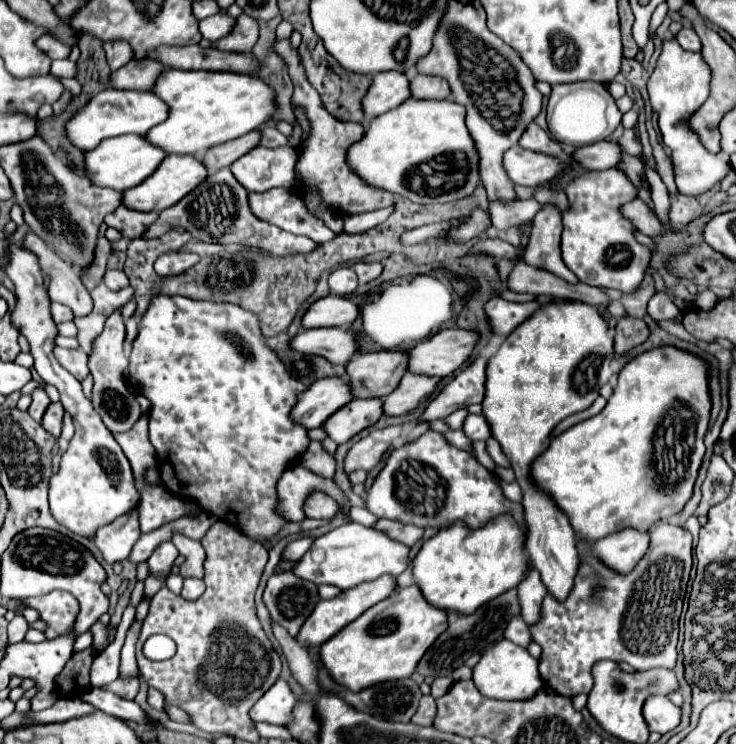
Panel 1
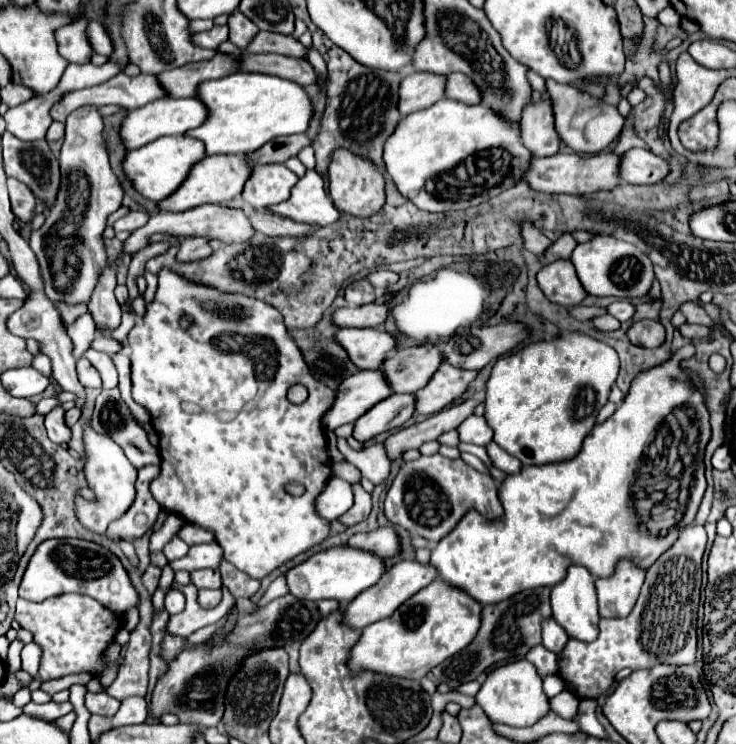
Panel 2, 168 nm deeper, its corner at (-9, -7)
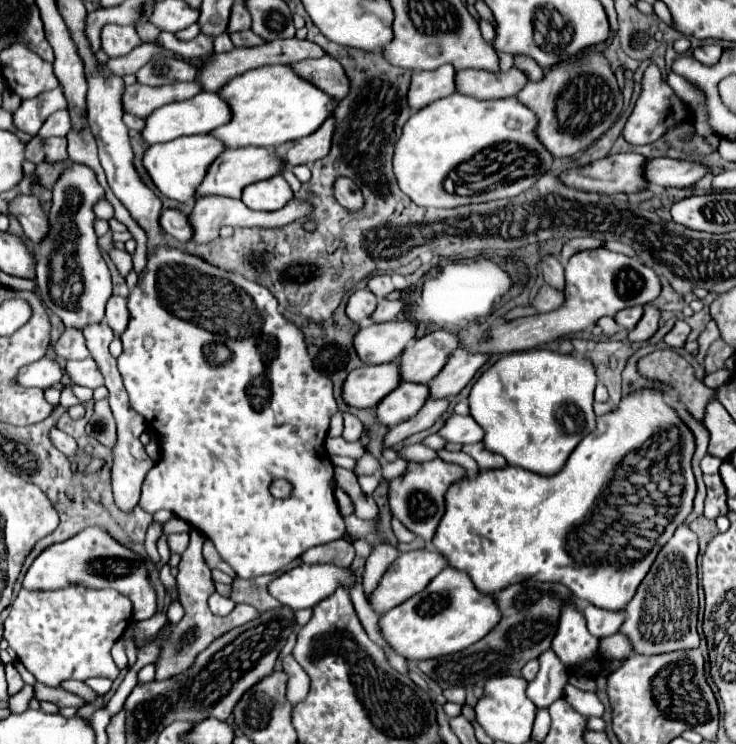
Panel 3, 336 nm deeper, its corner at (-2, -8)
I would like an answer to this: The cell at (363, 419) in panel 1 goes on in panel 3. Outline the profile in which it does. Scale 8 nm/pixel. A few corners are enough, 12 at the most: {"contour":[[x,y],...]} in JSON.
{"contour":[[400,383],[376,405],[376,419],[394,427],[426,403],[428,387]]}

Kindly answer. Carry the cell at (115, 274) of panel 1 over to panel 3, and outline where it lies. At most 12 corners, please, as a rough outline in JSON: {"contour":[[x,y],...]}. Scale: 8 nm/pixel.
{"contour":[[112,295],[104,321],[116,337],[128,325],[128,299]]}

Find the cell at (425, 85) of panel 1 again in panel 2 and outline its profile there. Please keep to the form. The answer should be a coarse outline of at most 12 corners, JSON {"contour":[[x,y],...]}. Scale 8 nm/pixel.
{"contour":[[449,74],[445,96],[463,104],[481,104],[473,80]]}

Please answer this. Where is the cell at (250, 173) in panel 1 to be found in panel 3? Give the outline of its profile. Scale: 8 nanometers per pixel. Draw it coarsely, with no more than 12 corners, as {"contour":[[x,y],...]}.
{"contour":[[278,173],[248,185],[242,201],[256,211],[276,211],[294,193]]}

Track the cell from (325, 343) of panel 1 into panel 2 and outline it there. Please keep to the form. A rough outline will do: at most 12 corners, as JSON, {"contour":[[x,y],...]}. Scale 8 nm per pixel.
{"contour":[[341,328],[335,340],[361,370],[397,348],[381,328]]}

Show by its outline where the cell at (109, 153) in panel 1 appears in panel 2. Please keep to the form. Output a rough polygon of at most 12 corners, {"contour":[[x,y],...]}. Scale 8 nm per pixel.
{"contour":[[165,136],[123,162],[149,200],[169,198],[205,158],[203,142]]}

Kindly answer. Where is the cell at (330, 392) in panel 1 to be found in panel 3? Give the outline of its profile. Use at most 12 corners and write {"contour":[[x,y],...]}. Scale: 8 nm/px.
{"contour":[[366,365],[350,371],[342,399],[372,409],[398,387],[398,367]]}

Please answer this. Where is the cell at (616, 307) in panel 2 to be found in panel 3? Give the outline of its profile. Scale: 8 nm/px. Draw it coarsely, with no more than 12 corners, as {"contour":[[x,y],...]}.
{"contour":[[626,307],[614,321],[630,331],[642,317],[642,307]]}

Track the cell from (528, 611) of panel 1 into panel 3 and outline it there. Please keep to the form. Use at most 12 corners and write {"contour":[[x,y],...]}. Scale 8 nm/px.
{"contour":[[552,649],[538,657],[540,671],[526,695],[536,707],[562,697],[568,671]]}

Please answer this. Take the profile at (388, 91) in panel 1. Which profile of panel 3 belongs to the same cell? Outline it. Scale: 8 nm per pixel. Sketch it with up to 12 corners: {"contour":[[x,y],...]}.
{"contour":[[454,67],[414,73],[406,101],[418,111],[454,93]]}

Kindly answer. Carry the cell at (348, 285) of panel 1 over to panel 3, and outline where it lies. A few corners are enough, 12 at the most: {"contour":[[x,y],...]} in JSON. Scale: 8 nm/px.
{"contour":[[358,289],[346,303],[354,323],[370,319],[378,299],[368,289]]}

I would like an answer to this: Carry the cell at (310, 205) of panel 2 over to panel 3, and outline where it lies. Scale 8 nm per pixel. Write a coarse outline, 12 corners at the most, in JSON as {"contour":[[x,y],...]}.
{"contour":[[292,197],[278,211],[252,211],[240,199],[196,199],[194,243],[222,227],[286,227],[310,219],[314,205]]}

